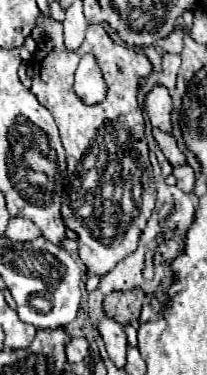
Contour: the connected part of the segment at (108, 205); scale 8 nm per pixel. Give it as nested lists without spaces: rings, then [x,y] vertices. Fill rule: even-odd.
[[[39,16],[31,36],[37,40],[37,50],[29,62],[33,66],[31,92],[37,96],[41,106],[47,106],[47,110],[51,110],[67,154],[69,186],[67,186],[67,194],[63,194],[61,216],[65,226],[77,232],[79,236],[77,238],[79,258],[87,266],[87,276],[105,276],[137,248],[137,240],[155,204],[155,184],[153,184],[153,174],[151,174],[151,164],[147,154],[147,142],[145,142],[145,120],[143,120],[143,110],[139,108],[137,102],[137,88],[143,82],[143,78],[151,72],[151,62],[143,56],[143,52],[115,42],[99,24],[89,24],[85,42],[75,52],[67,52],[63,48],[63,26],[53,18]],[[85,54],[95,56],[107,84],[105,100],[93,106],[79,102],[73,90],[73,74],[77,70],[79,60]]]

